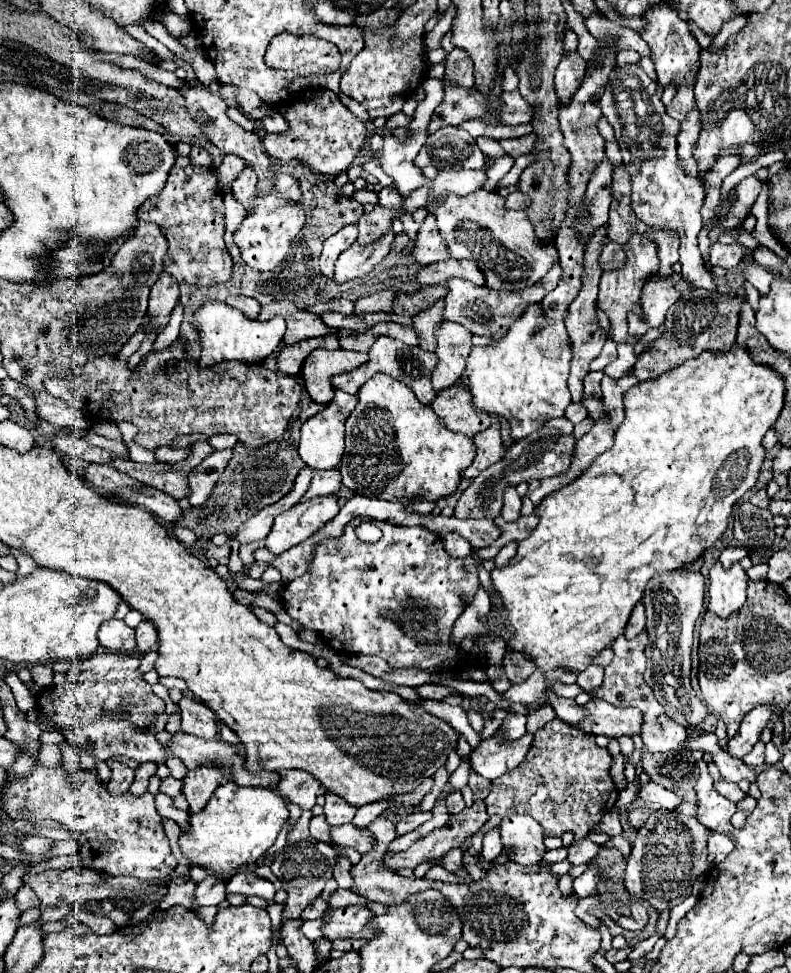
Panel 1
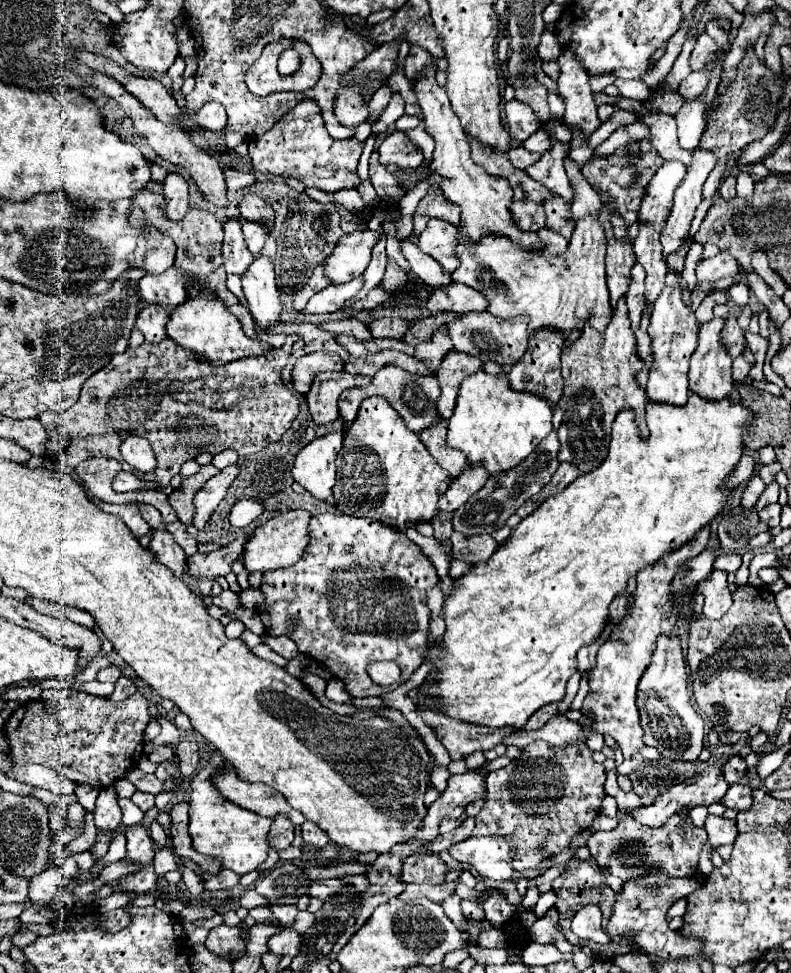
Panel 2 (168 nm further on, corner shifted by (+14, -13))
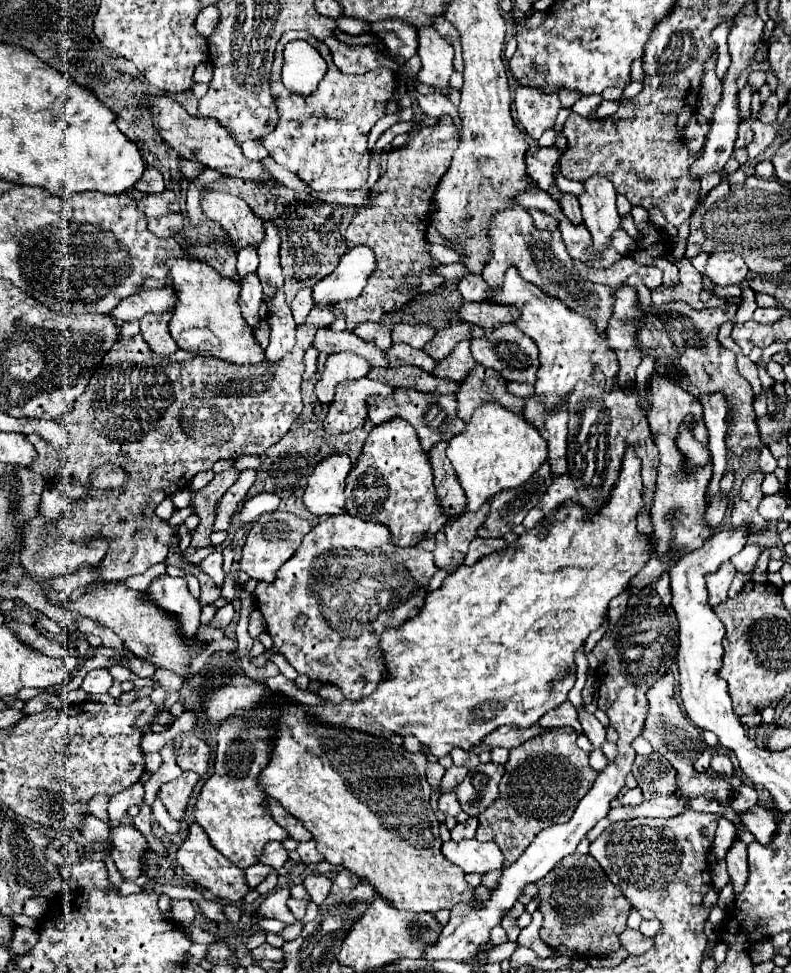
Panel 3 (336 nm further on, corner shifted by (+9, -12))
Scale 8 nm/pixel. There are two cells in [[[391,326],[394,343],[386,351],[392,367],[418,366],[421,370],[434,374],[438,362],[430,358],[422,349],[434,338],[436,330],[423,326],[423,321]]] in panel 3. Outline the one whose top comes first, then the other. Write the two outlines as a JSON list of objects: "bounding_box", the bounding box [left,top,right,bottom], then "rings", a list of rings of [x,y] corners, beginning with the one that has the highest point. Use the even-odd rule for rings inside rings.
[{"bounding_box":[391,321,436,349],"rings":[[[407,321],[407,323],[391,326],[394,343],[408,344],[412,348],[422,349],[434,338],[436,330],[423,326],[423,321],[417,323]]]},{"bounding_box":[386,343,438,374],"rings":[[[393,343],[386,353],[392,367],[418,366],[421,370],[434,374],[438,364],[423,349],[412,348],[408,344]]]}]

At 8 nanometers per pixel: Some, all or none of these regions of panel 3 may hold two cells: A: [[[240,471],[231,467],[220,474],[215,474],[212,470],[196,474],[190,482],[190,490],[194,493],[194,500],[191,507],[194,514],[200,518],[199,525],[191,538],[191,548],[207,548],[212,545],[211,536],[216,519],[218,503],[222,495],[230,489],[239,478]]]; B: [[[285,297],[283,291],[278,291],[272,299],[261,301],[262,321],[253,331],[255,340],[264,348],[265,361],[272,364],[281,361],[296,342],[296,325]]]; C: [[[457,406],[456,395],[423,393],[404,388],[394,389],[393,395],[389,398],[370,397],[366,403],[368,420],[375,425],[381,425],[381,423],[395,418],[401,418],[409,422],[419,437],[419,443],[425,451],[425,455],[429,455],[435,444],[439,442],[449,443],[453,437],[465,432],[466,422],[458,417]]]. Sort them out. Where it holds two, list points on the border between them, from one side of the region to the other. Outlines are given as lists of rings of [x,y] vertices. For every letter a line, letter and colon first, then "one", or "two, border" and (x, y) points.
A: two, border (216, 474), (205, 485), (194, 493)
B: two, border (262, 319), (269, 326), (269, 340), (265, 348)
C: one

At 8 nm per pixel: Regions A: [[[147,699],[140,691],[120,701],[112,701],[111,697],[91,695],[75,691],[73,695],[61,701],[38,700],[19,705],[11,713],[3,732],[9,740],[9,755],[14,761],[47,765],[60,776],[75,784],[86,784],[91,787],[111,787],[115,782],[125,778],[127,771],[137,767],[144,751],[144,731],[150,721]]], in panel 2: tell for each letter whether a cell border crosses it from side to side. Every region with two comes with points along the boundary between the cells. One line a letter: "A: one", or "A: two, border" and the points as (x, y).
A: one

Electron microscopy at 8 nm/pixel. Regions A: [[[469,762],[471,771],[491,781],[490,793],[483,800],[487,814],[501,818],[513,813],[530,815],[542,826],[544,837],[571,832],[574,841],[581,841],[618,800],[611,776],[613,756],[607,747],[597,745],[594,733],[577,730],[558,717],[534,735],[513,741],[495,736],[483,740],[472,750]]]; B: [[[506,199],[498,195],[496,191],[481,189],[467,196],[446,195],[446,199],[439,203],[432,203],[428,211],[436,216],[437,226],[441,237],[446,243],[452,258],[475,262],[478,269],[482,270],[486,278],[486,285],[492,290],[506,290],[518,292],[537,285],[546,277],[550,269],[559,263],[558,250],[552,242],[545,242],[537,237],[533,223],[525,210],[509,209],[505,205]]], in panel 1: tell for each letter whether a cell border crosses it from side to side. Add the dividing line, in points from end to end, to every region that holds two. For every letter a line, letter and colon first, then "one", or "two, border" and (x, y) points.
A: two, border (533, 735), (529, 748), (520, 764), (491, 781)
B: one

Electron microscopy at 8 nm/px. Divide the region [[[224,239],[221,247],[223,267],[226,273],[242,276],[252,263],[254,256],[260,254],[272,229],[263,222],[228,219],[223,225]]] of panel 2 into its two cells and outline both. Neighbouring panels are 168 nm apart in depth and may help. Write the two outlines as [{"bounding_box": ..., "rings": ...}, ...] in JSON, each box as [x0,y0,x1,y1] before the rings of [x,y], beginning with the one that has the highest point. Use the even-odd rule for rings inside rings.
[{"bounding_box":[221,219,255,276],"rings":[[[228,219],[223,225],[224,239],[221,253],[227,274],[242,276],[255,256],[246,246],[242,224],[240,219]]]},{"bounding_box":[242,220,273,256],"rings":[[[245,220],[242,224],[242,230],[244,232],[246,246],[248,246],[252,255],[255,256],[260,254],[262,247],[264,247],[269,236],[273,233],[272,229],[263,222],[251,222]]]}]

